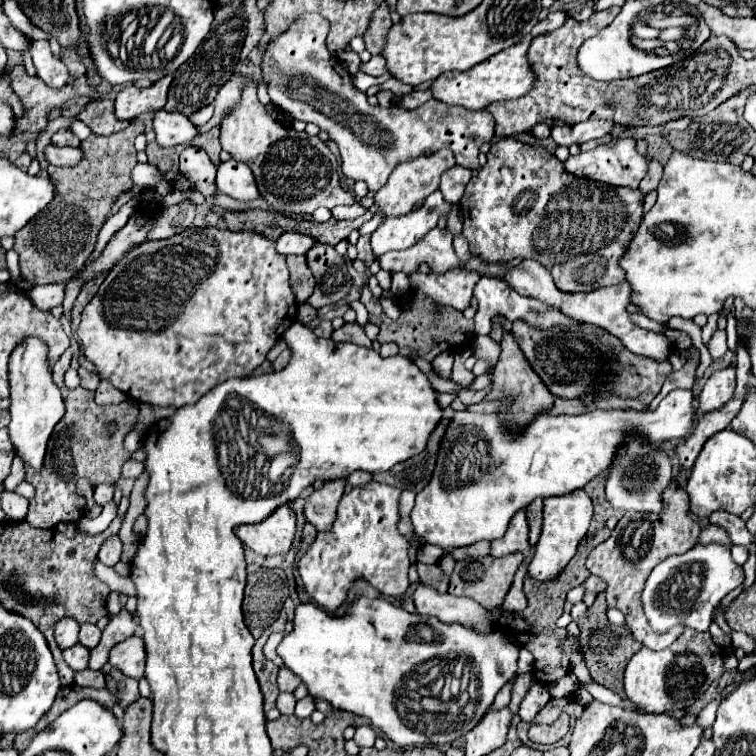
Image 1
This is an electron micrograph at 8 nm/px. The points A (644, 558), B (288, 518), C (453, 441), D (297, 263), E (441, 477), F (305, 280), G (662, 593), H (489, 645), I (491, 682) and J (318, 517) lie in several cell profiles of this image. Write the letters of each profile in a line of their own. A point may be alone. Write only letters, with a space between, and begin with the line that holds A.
A
B
C E
D F
G
H I
J

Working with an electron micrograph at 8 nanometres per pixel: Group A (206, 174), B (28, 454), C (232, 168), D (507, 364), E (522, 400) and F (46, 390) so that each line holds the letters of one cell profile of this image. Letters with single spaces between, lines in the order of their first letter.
A
B F
C
D E

